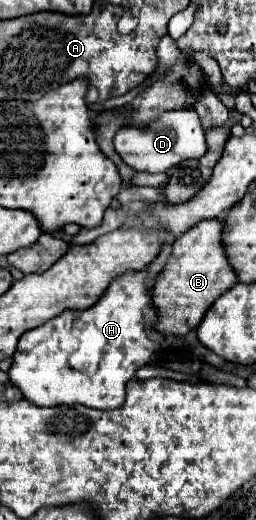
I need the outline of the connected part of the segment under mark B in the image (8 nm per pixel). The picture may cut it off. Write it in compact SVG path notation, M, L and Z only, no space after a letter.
M204 220L192 230L188 230L182 238L178 238L172 246L172 254L162 268L160 276L156 278L152 300L158 310L158 322L156 330L160 334L186 334L199 325L206 310L214 304L218 296L222 296L226 290L230 290L238 276L230 268L222 242L222 222L220 220Z

